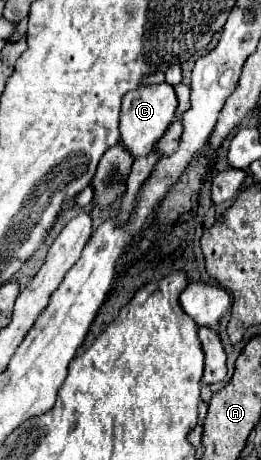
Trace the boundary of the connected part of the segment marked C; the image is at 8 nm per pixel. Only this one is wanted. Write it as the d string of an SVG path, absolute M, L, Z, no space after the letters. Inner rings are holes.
M142 84L142 88L136 88L132 92L128 92L122 98L122 112L120 112L120 140L122 146L134 156L148 156L150 152L154 152L154 144L158 144L158 140L164 136L166 128L172 124L174 120L174 112L176 112L178 100L174 94L174 88L170 84L154 84L154 86L146 86Z

